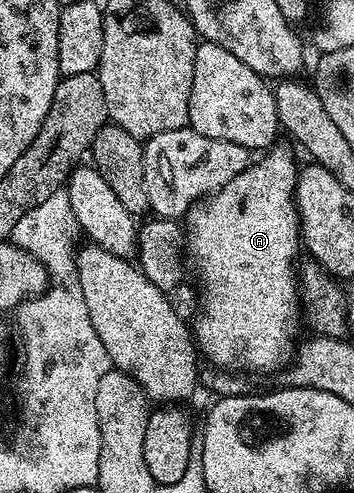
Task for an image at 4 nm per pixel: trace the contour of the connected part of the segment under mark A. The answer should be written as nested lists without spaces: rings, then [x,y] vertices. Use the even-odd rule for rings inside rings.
[[[275,147],[266,155],[248,165],[241,175],[229,179],[225,187],[221,187],[217,192],[212,193],[210,197],[205,197],[198,201],[191,210],[188,211],[185,218],[185,257],[195,268],[195,273],[199,276],[199,301],[203,306],[199,309],[199,314],[193,321],[193,340],[197,346],[198,352],[203,353],[212,361],[214,368],[219,371],[243,371],[239,369],[248,369],[251,373],[267,373],[270,369],[278,370],[290,362],[296,348],[297,340],[295,336],[301,329],[301,302],[299,299],[299,283],[297,280],[297,261],[295,256],[301,253],[301,234],[299,231],[299,211],[295,207],[295,182],[297,180],[297,164],[286,153],[285,150]]]

